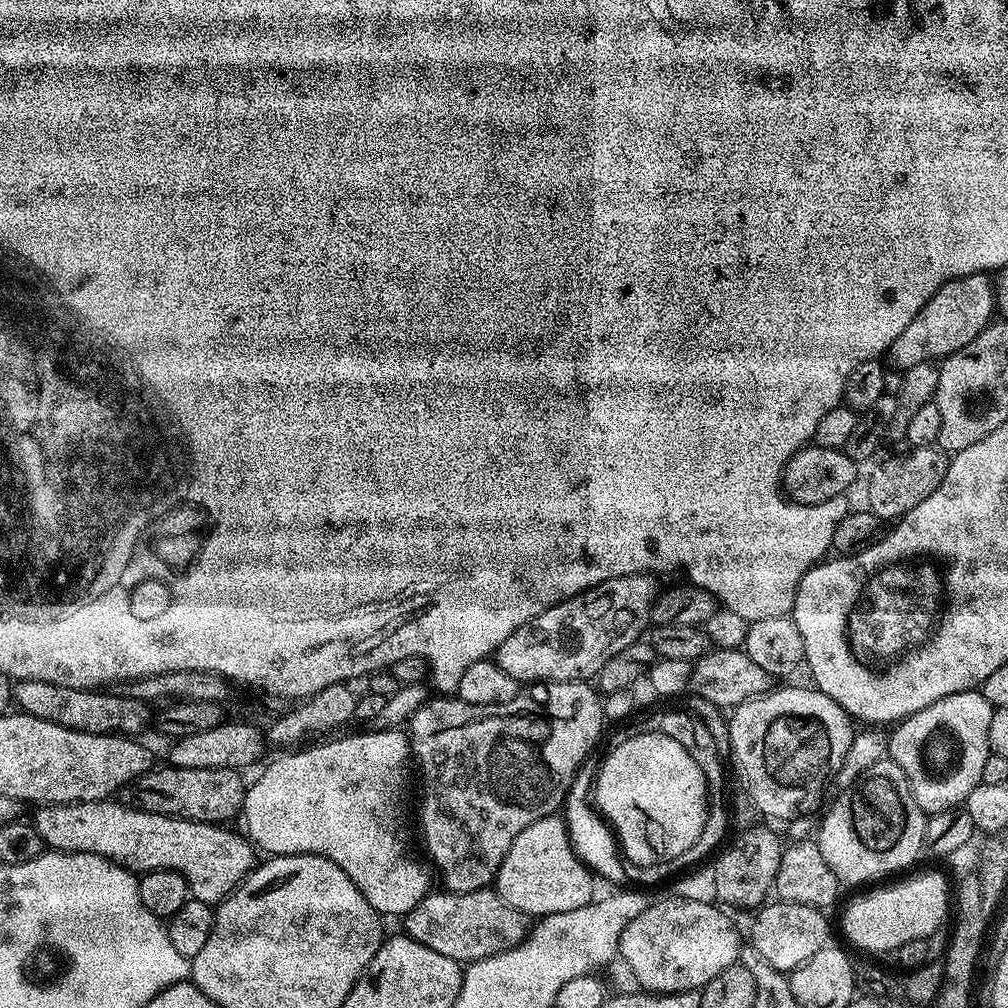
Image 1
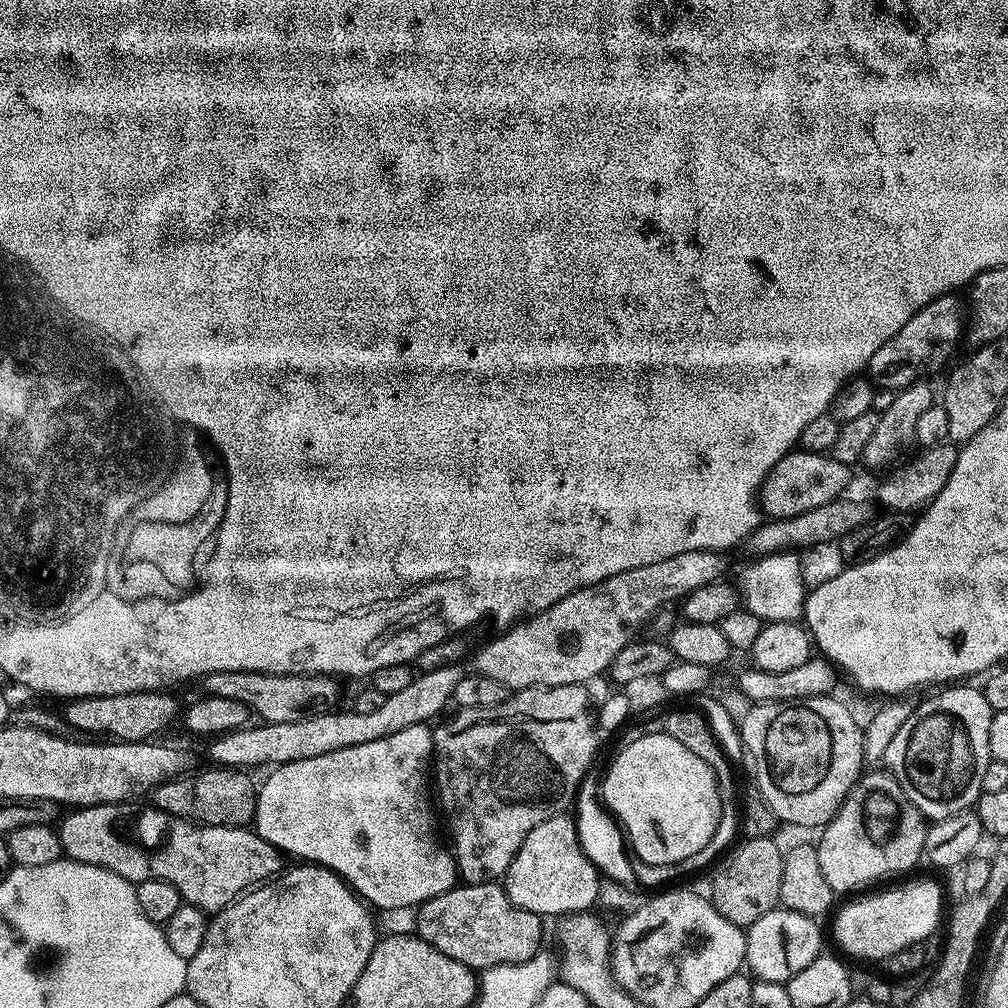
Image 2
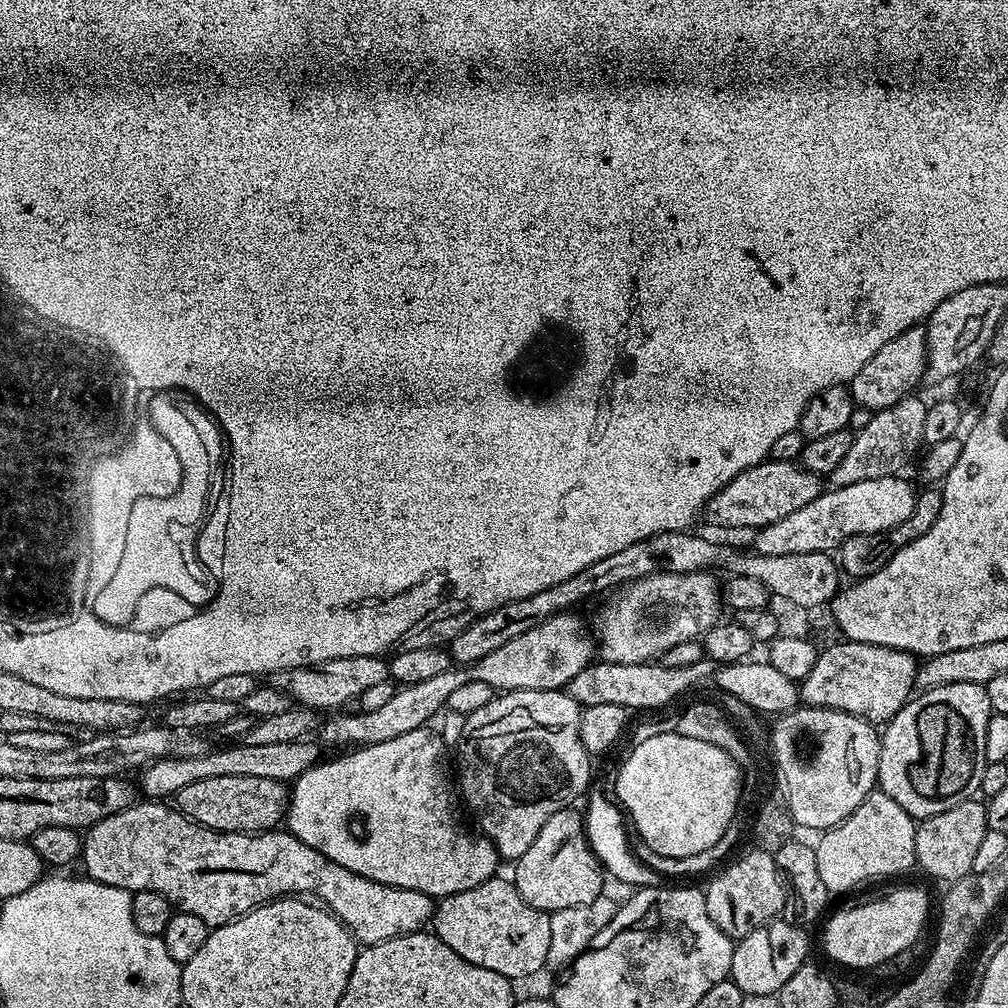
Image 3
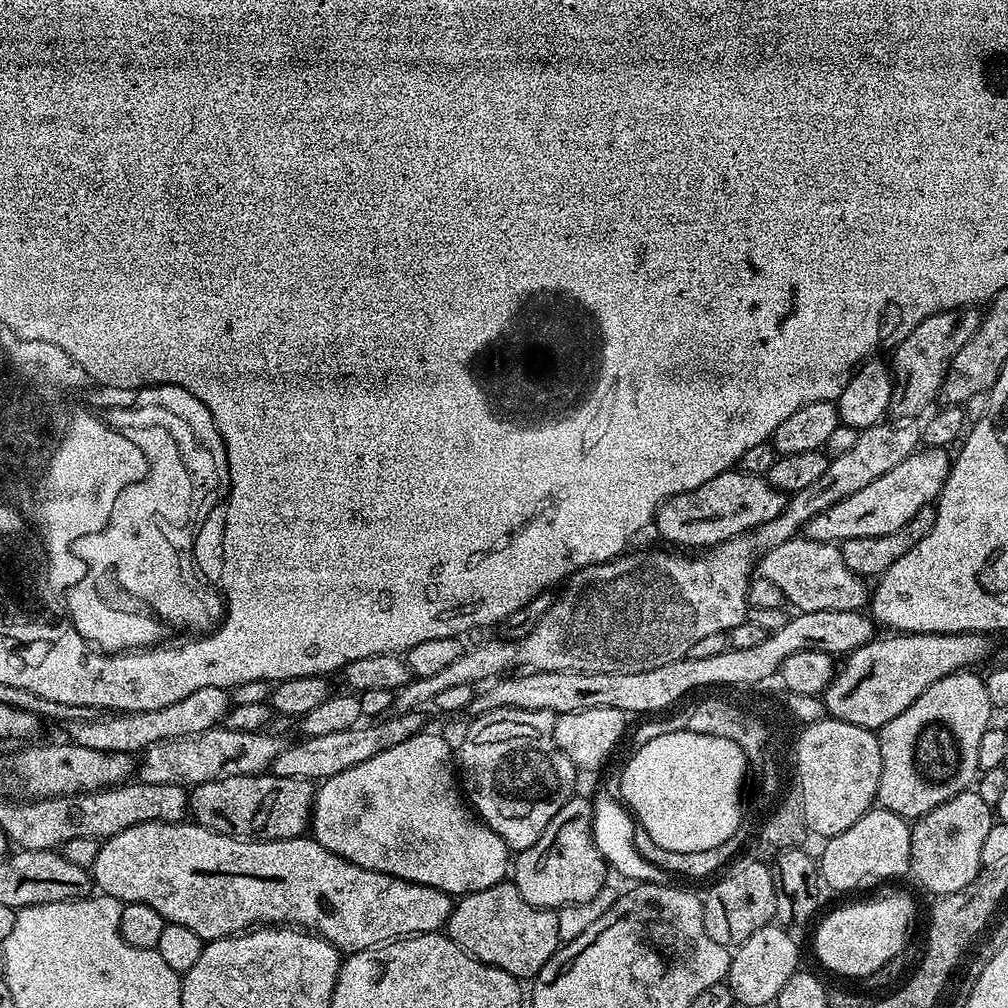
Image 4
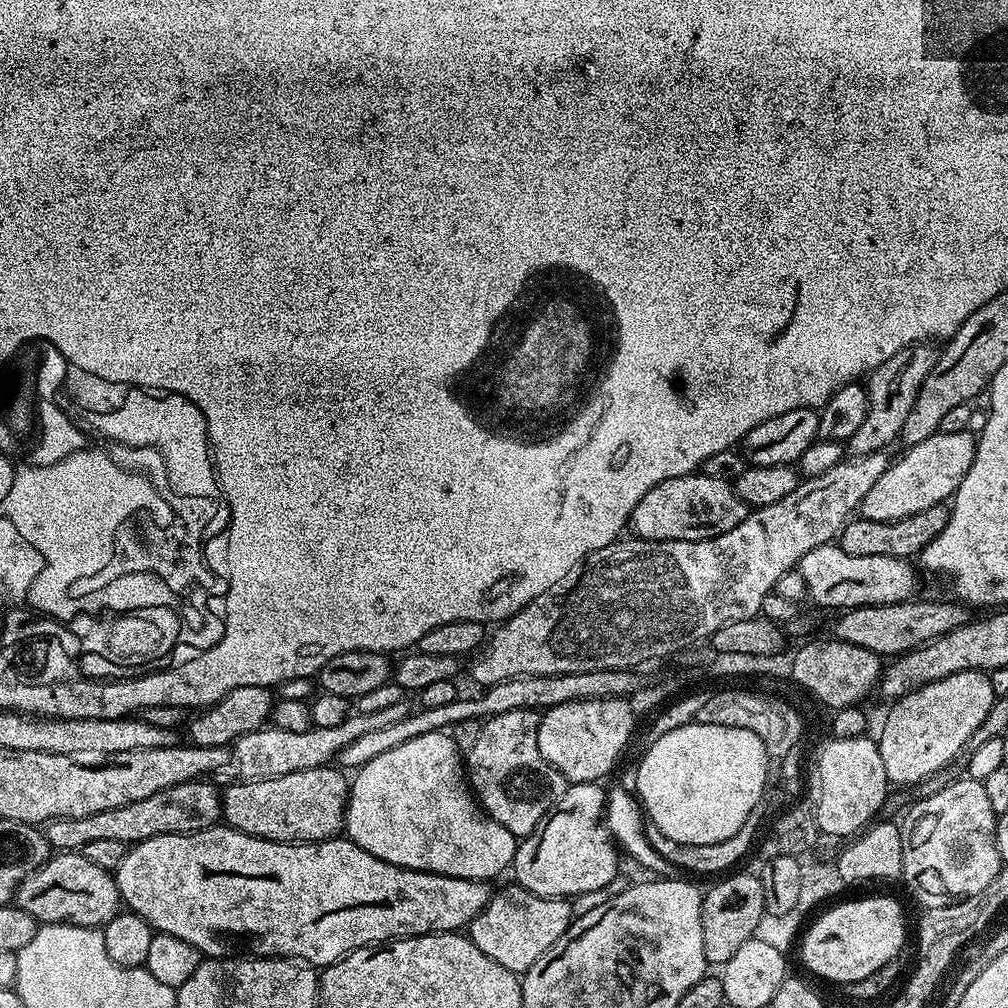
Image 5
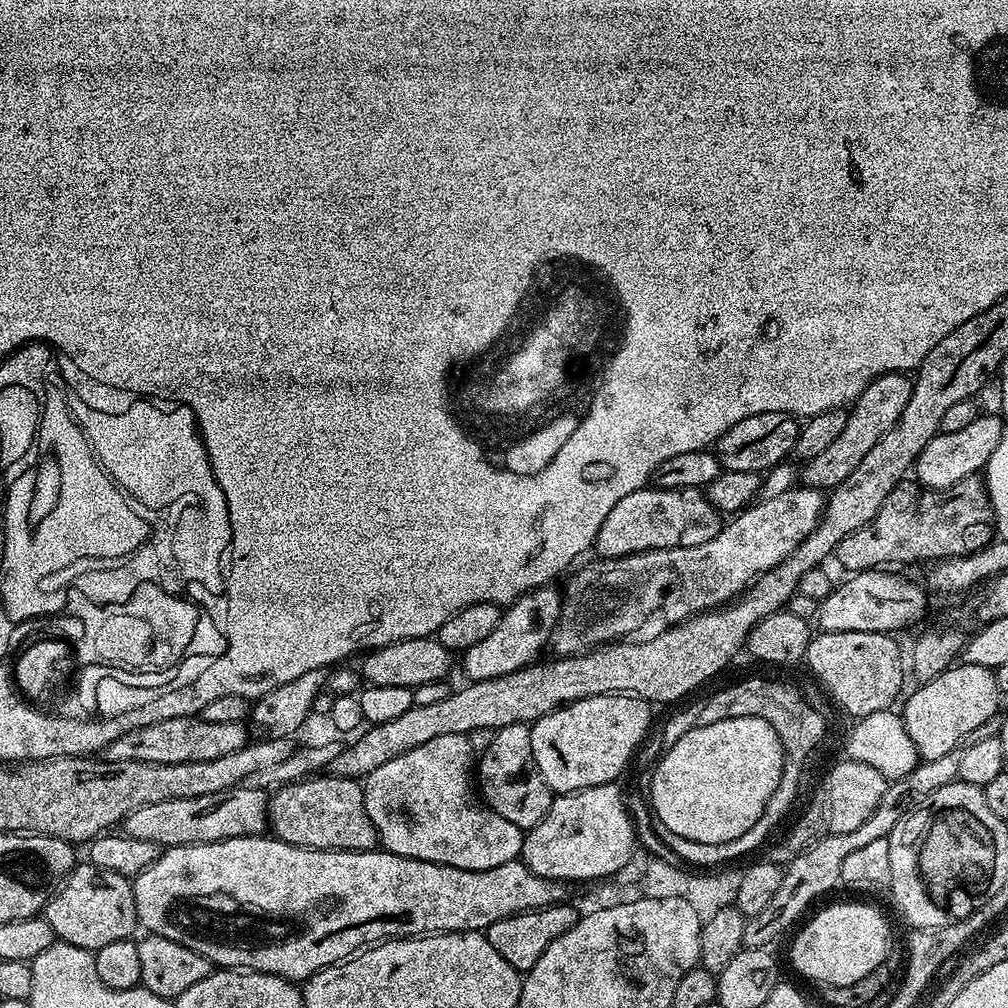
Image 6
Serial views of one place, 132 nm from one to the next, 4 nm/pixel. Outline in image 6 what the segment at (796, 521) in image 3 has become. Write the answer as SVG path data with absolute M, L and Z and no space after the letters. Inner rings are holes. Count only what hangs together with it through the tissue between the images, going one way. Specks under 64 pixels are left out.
M985 413L957 433L937 432L916 460L915 479L926 488L949 488L962 478L977 475L987 467L990 456L998 448L1002 436L1001 422L999 415Z

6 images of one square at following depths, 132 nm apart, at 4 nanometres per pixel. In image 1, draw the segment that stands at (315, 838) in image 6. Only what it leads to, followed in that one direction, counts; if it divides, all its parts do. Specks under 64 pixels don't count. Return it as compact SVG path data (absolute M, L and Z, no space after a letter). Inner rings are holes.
M171 766L153 767L131 785L120 789L118 796L129 808L143 808L145 812L173 816L179 820L193 820L203 824L223 825L241 815L244 807L246 780L235 768L214 770L186 770Z

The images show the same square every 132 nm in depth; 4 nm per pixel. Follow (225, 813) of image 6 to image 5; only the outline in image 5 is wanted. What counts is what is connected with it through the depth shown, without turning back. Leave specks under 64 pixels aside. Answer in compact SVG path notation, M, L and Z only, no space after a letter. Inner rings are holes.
M207 779L182 782L178 786L170 786L170 790L158 790L158 794L142 798L142 802L130 802L130 806L118 806L114 810L86 814L86 818L49 820L46 825L49 845L60 852L75 852L82 850L86 842L113 841L131 846L162 834L190 834L217 827L222 820L222 792L215 783L208 783L212 782Z

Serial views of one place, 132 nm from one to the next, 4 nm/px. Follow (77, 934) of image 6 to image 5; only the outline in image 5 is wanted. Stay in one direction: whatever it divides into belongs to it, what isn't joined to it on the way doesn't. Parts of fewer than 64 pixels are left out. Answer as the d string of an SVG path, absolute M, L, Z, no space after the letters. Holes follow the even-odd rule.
M79 851L53 855L37 872L31 872L18 886L14 903L40 924L77 924L98 929L103 929L122 908L115 875L94 866Z

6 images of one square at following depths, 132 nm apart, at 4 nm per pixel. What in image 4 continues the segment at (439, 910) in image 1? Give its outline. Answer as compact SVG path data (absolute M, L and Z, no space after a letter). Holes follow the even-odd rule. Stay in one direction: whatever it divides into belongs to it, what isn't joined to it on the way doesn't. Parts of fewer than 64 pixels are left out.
M501 882L494 886L490 886L486 890L478 890L477 892L471 892L470 894L459 897L452 905L452 913L446 925L446 934L457 946L469 952L476 960L481 960L484 964L494 966L498 970L506 970L506 974L510 974L517 978L525 978L524 976L534 978L542 970L542 966L546 966L546 962L550 962L550 958L555 954L556 949L559 948L562 943L559 938L558 918L556 915L557 913L551 908L539 908L530 902L526 902L526 898L522 898L522 894L517 890L515 883Z

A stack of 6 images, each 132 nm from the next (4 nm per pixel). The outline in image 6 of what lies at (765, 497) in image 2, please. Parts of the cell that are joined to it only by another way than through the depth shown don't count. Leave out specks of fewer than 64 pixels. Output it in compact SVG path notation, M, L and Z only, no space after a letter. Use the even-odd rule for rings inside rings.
M645 486L634 490L634 494L626 494L610 514L606 514L606 522L596 535L594 552L597 557L606 560L617 560L635 552L658 550L659 548L681 548L682 546L702 546L702 542L710 542L714 534L718 534L722 527L722 514L716 509L713 501L699 488L652 488Z

